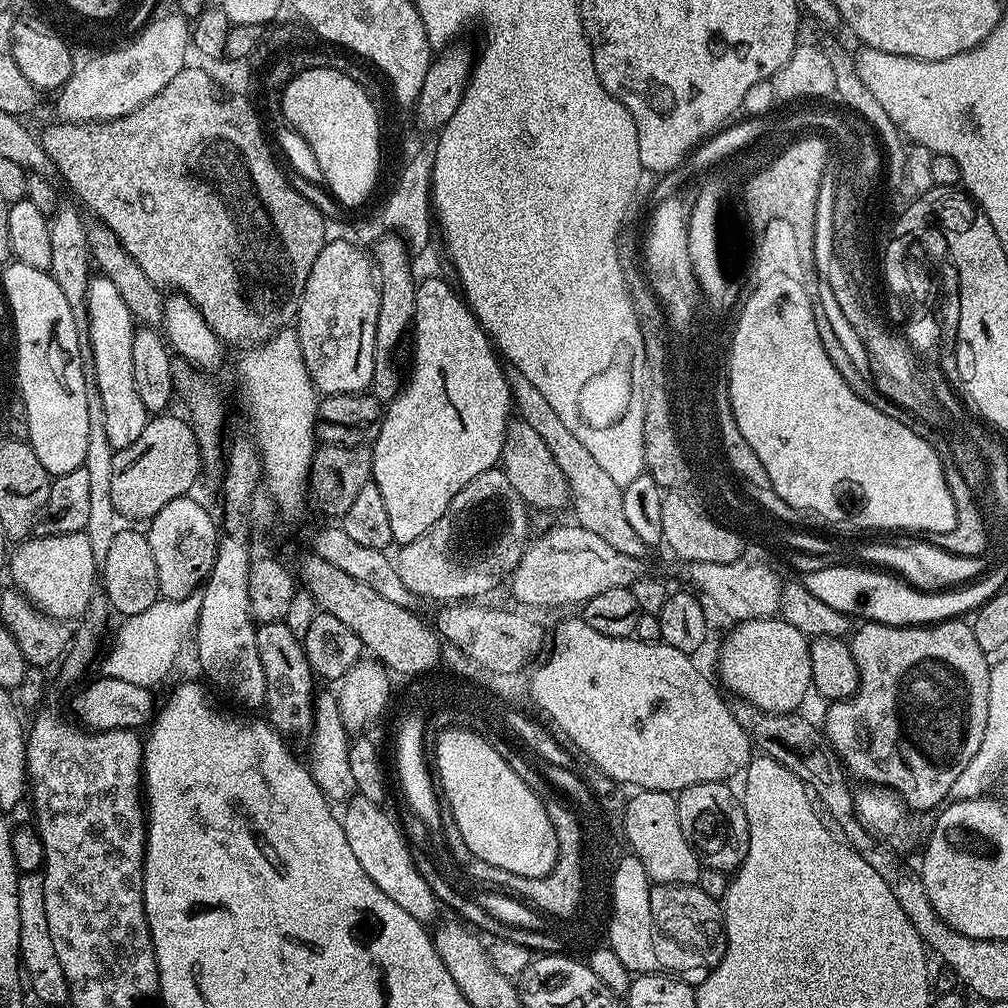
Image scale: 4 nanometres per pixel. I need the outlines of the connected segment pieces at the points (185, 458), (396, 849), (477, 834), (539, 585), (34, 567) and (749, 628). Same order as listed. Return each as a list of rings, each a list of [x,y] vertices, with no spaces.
[[[153,415],[146,430],[130,446],[115,449],[110,497],[114,510],[125,521],[151,521],[162,506],[189,495],[200,476],[202,453],[192,425],[183,415],[172,415]]]
[[[359,794],[353,796],[345,803],[340,821],[343,833],[346,834],[346,842],[354,853],[354,858],[362,865],[362,870],[370,876],[370,880],[388,898],[393,899],[402,910],[413,914],[421,922],[428,922],[438,909],[438,901],[427,886],[426,880],[418,874],[411,849],[408,850],[406,838],[399,825],[382,810],[380,804],[370,802],[365,796]]]
[[[445,727],[436,737],[435,751],[435,771],[438,773],[438,784],[447,811],[454,818],[468,849],[482,858],[482,862],[490,862],[494,870],[518,874],[522,878],[542,878],[550,874],[558,858],[558,838],[542,802],[534,790],[522,782],[520,772],[512,769],[506,759],[498,754],[498,750],[490,746],[490,742],[478,733],[462,727]]]
[[[575,522],[552,528],[545,536],[533,539],[524,549],[524,557],[518,562],[510,577],[512,596],[525,609],[564,608],[567,604],[583,606],[590,598],[605,590],[627,588],[642,575],[641,561],[634,556],[618,554],[598,534],[580,527]]]
[[[86,532],[57,536],[33,535],[17,548],[20,549],[12,556],[15,591],[21,592],[31,604],[36,605],[37,610],[55,620],[72,622],[83,616],[88,603],[98,592],[98,565]]]
[[[783,618],[742,620],[720,648],[720,680],[743,703],[762,712],[796,712],[804,695],[812,688],[812,645],[802,630],[790,626]]]

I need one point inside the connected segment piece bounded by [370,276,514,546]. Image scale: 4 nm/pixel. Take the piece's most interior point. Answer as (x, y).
(447, 425)

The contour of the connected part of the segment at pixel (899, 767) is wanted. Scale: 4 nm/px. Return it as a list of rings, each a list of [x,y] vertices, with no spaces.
[[[960,618],[942,620],[927,626],[901,626],[875,622],[864,622],[861,625],[861,628],[859,625],[850,636],[850,647],[860,675],[860,688],[856,691],[855,696],[827,705],[828,713],[824,716],[824,724],[822,723],[824,739],[840,757],[840,763],[844,765],[845,769],[853,777],[856,775],[860,782],[881,784],[883,788],[893,788],[904,799],[909,809],[916,811],[917,808],[920,812],[928,812],[931,808],[939,809],[951,797],[952,787],[958,774],[962,774],[962,770],[966,770],[966,766],[970,766],[970,758],[974,758],[974,754],[978,754],[978,750],[982,746],[982,734],[986,734],[990,674],[992,673],[989,657],[982,650],[982,646],[978,646],[978,638],[974,638],[971,623]]]

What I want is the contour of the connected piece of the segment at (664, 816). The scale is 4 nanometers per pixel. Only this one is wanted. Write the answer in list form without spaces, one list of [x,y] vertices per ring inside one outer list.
[[[670,792],[635,793],[636,797],[624,808],[622,823],[624,838],[631,855],[646,866],[649,881],[658,884],[695,884],[699,881],[702,865],[696,850],[680,825],[680,811],[676,796]]]

